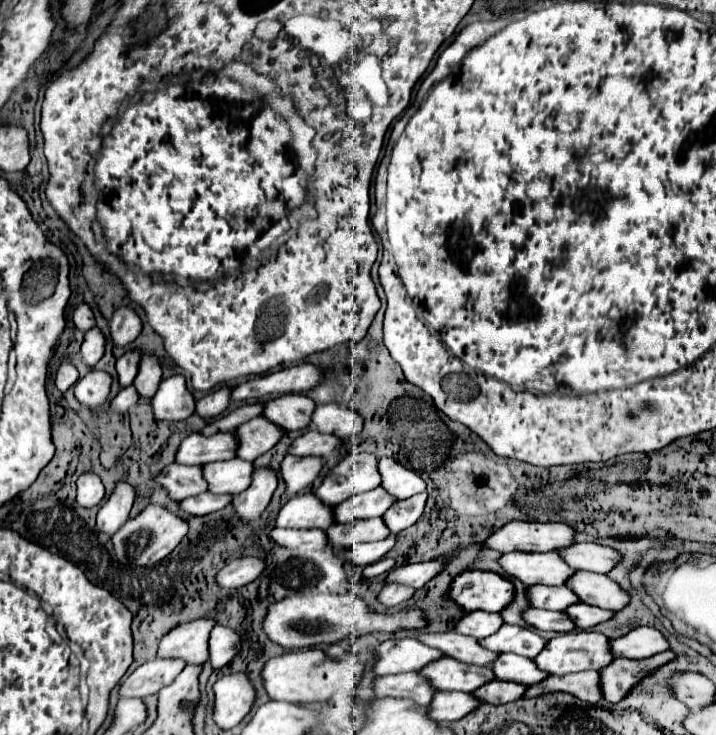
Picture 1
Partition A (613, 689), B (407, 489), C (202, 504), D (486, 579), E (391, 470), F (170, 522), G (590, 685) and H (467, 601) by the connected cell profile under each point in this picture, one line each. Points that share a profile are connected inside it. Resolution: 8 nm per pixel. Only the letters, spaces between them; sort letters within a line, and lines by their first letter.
A
B E
C
D H
F
G

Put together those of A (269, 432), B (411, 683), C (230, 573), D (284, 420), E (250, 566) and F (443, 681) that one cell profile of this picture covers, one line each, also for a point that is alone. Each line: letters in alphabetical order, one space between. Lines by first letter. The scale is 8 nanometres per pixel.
A
B
C E
D
F

